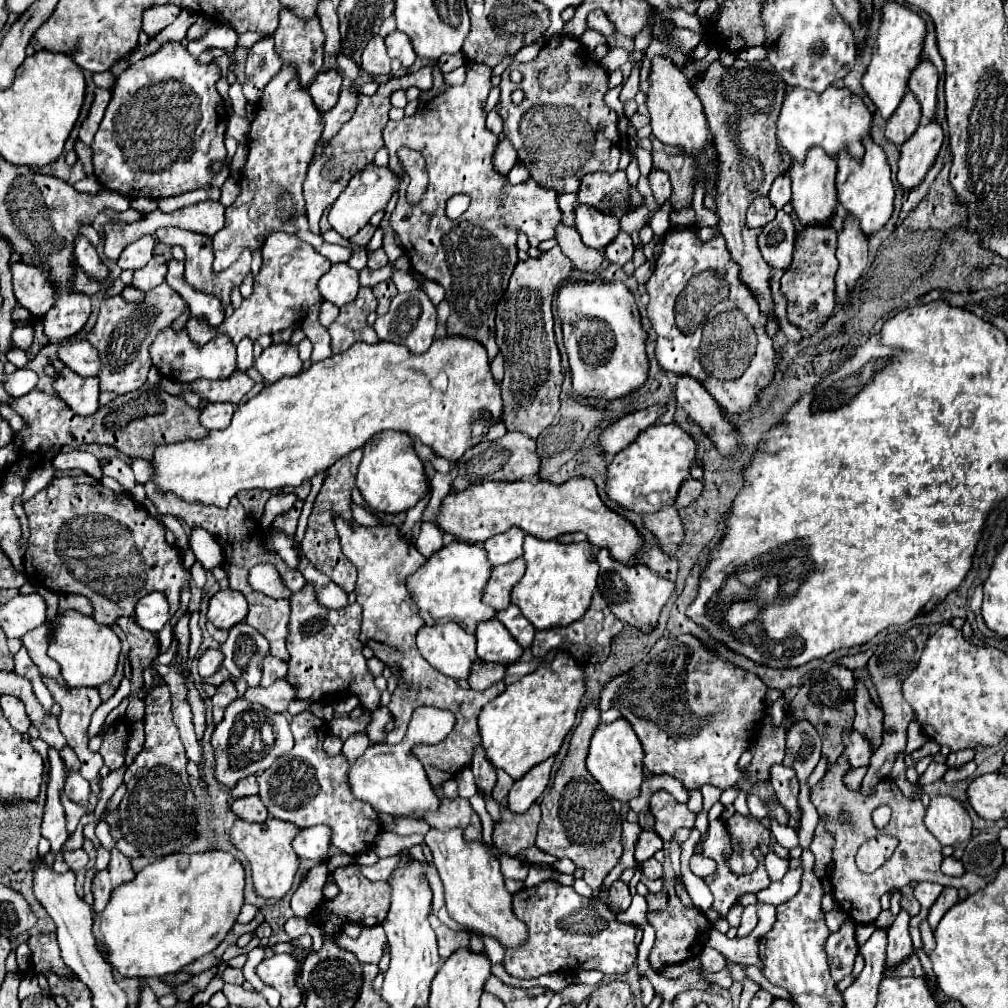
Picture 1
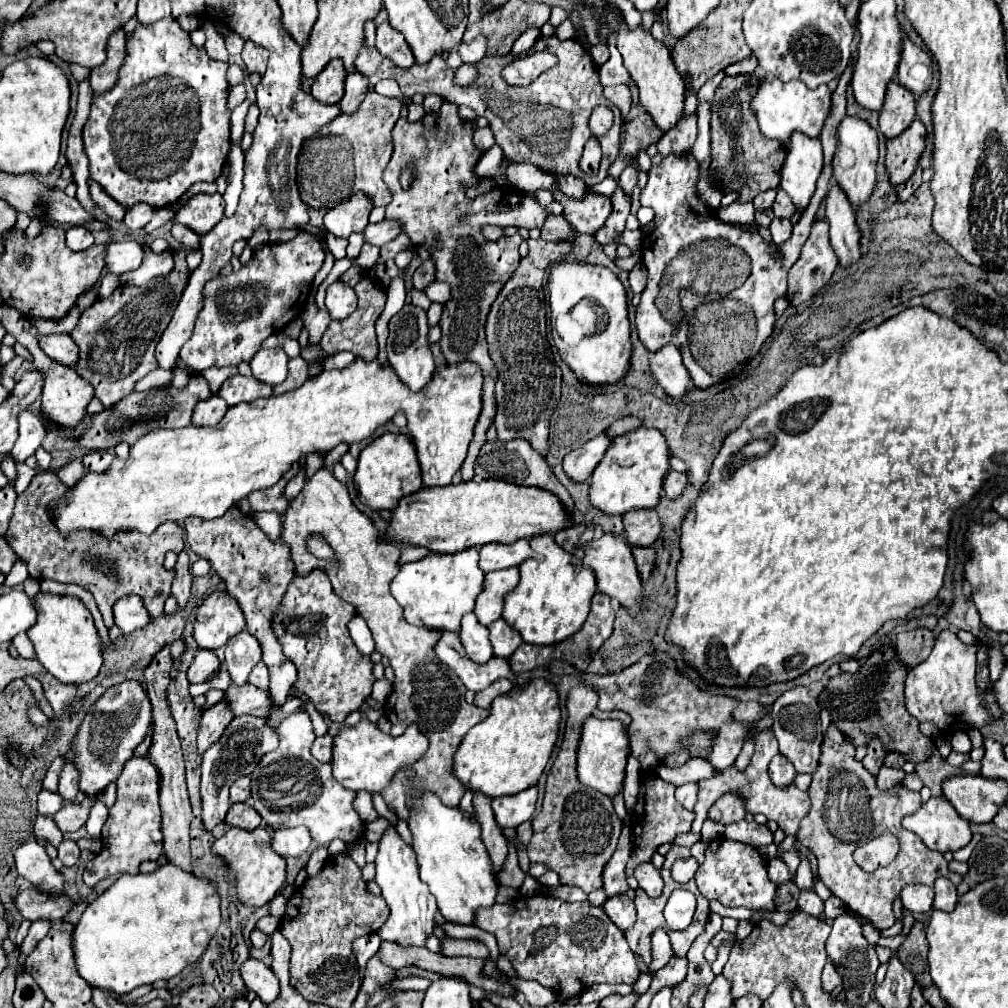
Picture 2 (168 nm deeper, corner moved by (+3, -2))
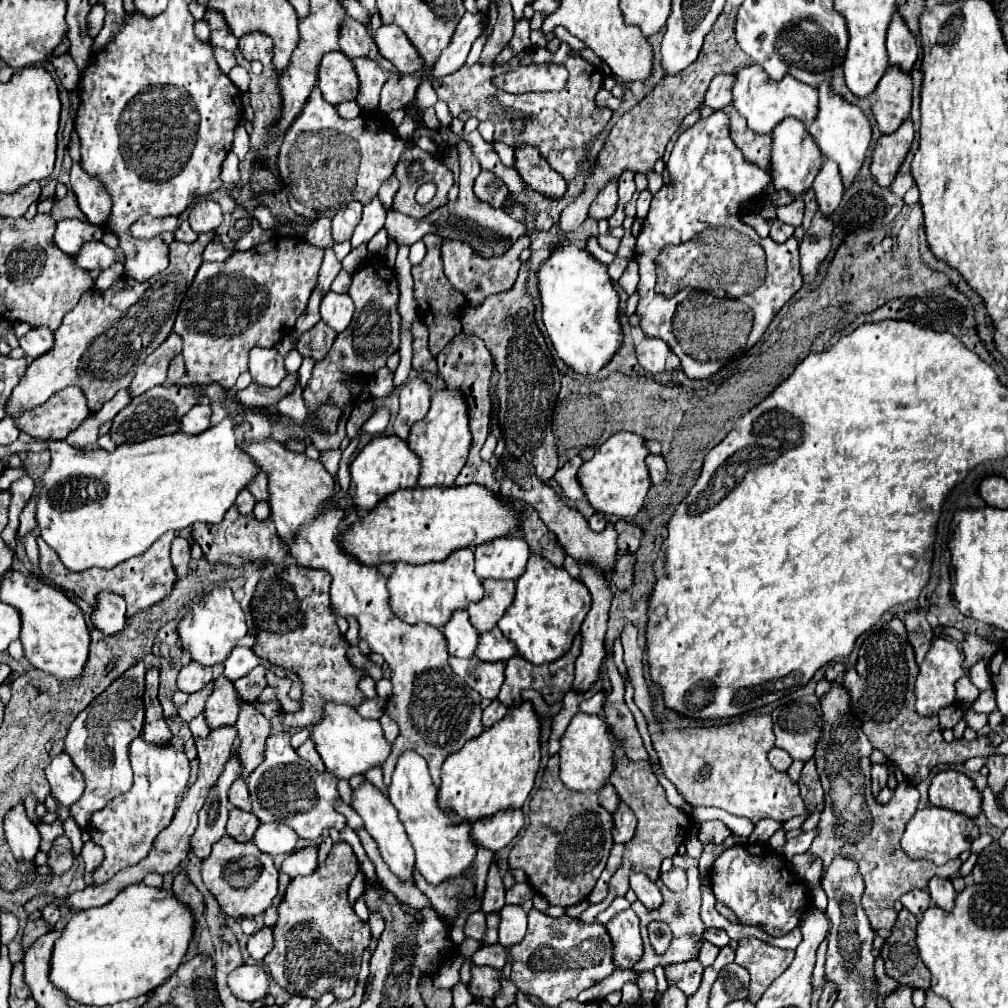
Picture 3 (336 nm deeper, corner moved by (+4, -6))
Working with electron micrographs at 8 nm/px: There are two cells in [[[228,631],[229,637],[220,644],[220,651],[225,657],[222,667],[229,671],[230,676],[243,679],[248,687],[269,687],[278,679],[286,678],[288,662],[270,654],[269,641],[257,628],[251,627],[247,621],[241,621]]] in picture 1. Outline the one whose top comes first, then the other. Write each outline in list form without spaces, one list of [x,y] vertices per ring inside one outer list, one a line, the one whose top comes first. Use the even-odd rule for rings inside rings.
[[[247,621],[237,623],[228,631],[227,641],[220,644],[225,657],[222,667],[229,671],[230,676],[247,682],[248,687],[260,686],[262,659],[270,654],[268,639]]]
[[[269,654],[266,658],[262,659],[263,676],[261,678],[261,687],[269,687],[278,679],[286,678],[288,672],[288,662],[274,657]]]

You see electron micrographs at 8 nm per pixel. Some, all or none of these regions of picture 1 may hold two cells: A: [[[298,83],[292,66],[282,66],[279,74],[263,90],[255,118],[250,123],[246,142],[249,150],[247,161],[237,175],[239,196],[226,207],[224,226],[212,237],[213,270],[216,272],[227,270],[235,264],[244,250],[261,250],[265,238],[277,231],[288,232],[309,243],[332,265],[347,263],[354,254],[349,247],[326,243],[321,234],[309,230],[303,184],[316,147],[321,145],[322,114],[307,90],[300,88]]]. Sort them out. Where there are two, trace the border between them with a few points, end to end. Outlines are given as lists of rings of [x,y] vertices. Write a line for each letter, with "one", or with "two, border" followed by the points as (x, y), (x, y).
A: one

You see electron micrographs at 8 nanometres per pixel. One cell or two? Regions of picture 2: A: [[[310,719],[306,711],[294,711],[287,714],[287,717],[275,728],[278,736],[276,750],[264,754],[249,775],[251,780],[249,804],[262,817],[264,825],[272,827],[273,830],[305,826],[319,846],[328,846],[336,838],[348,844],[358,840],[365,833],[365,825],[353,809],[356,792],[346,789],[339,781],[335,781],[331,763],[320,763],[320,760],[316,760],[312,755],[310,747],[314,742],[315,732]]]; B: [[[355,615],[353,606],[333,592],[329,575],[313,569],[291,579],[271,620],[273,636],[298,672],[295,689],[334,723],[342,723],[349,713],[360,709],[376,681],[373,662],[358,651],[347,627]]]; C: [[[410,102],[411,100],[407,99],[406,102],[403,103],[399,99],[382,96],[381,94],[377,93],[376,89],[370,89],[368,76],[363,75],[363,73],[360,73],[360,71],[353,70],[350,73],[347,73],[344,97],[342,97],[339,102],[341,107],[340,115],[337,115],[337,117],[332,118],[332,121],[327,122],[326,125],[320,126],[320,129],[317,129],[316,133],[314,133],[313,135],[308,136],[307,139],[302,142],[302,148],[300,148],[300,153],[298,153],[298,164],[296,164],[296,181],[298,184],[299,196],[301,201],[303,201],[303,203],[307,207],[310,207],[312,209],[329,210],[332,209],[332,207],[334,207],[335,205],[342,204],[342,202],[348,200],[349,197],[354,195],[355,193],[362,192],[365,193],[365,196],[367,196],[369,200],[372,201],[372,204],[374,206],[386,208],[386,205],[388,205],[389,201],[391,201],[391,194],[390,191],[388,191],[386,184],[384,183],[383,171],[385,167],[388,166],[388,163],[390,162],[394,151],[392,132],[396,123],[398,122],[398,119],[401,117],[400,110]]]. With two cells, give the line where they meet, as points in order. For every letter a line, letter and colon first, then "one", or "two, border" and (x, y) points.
A: one
B: one
C: two, border (370, 89), (353, 112), (341, 112)

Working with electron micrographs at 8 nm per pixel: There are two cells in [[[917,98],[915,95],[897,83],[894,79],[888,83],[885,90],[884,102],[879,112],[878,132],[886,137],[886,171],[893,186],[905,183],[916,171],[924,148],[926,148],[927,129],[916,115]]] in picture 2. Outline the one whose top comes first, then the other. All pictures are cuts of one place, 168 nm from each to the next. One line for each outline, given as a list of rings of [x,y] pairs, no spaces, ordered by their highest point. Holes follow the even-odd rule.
[[[894,79],[888,83],[879,112],[879,130],[886,139],[900,135],[916,115],[917,98]]]
[[[914,118],[912,124],[900,135],[887,139],[884,165],[893,186],[905,183],[916,171],[927,145],[927,134],[927,129],[920,119]]]

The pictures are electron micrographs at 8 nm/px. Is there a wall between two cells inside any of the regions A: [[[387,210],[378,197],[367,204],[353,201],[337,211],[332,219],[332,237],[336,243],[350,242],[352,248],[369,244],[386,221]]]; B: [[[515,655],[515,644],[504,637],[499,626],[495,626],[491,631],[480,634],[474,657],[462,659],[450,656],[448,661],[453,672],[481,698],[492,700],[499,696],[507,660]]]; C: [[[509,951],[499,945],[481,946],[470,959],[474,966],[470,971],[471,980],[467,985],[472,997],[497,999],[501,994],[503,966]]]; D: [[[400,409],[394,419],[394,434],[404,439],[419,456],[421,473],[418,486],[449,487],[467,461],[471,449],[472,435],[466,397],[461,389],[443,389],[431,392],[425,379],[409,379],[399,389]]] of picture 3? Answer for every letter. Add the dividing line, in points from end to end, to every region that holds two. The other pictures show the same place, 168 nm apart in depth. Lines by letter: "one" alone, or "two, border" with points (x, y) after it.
A: two, border (364, 204), (359, 222), (354, 227), (349, 239), (350, 241)
B: two, border (475, 656), (486, 662), (496, 662), (499, 660), (505, 662)
C: two, border (474, 966), (488, 965), (501, 969)
D: two, border (432, 394), (428, 410), (409, 428), (406, 440)

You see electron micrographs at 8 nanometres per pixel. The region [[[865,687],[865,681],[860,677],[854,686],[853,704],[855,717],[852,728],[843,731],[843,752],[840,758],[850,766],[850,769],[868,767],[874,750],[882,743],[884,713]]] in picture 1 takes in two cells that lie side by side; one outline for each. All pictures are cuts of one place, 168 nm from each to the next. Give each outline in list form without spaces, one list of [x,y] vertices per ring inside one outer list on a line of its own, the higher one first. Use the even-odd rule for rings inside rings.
[[[861,677],[856,679],[853,698],[855,717],[852,728],[868,736],[874,743],[874,750],[877,750],[882,743],[884,713],[869,693],[865,681]]]
[[[848,728],[842,733],[843,752],[840,758],[850,766],[850,769],[868,767],[874,755],[874,743],[868,736],[855,728]]]

